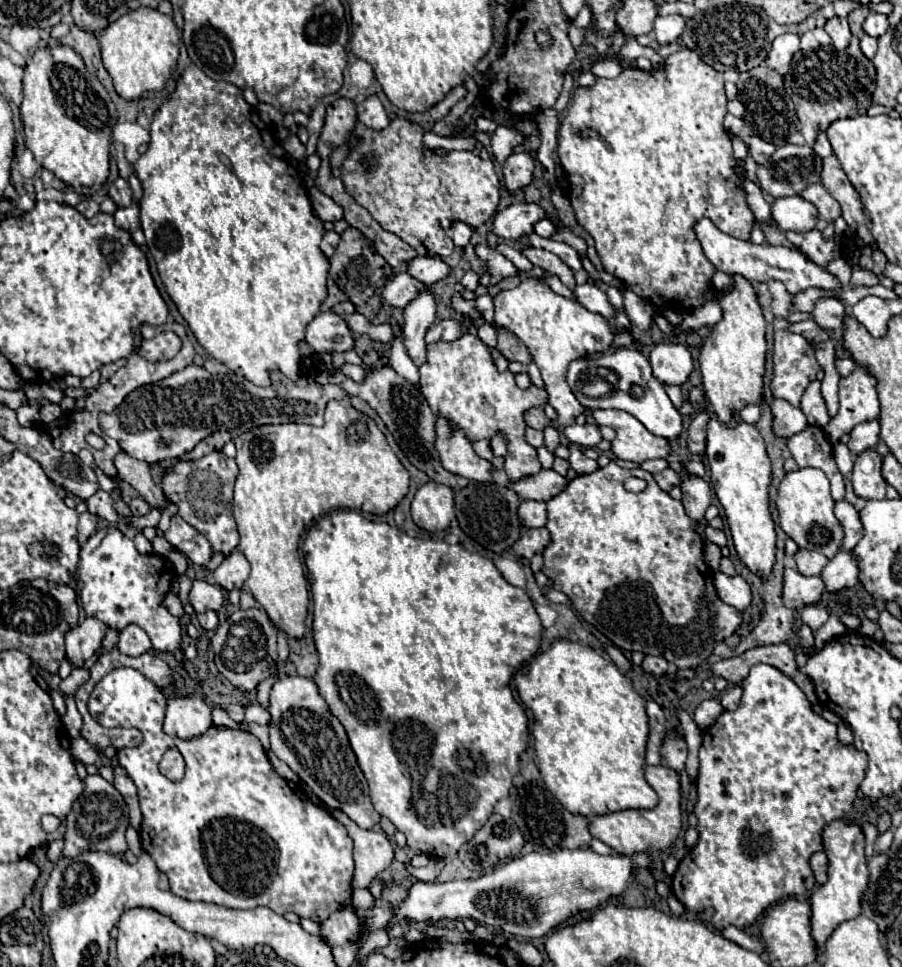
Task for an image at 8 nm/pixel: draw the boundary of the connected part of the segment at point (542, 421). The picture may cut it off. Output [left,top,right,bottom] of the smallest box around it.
[526,408,548,430]

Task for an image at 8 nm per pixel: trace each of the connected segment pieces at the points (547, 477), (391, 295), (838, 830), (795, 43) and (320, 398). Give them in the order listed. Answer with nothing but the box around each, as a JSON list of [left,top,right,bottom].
[[510,470,568,502],[380,272,424,308],[810,820,868,950],[768,32,800,68],[106,364,346,464]]

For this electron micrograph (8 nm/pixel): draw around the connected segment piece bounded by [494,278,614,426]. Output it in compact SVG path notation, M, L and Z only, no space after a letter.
M526 278L516 288L496 294L494 326L506 328L526 344L526 348L534 356L536 366L540 368L544 390L548 392L548 402L558 412L558 424L574 424L574 418L578 414L584 414L586 408L582 408L582 404L578 404L576 396L570 392L570 386L566 384L566 368L572 360L580 360L586 354L604 352L610 348L614 334L610 332L608 320L600 314L588 312L574 300L554 294L538 278Z

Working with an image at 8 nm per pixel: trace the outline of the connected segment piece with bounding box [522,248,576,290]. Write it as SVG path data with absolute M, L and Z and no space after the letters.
M524 248L522 254L524 254L534 266L540 266L540 268L544 268L546 272L556 274L556 276L562 280L564 286L568 286L570 290L574 290L574 286L576 286L574 274L572 274L572 270L570 270L558 256L546 252L546 250L542 250L542 248Z

